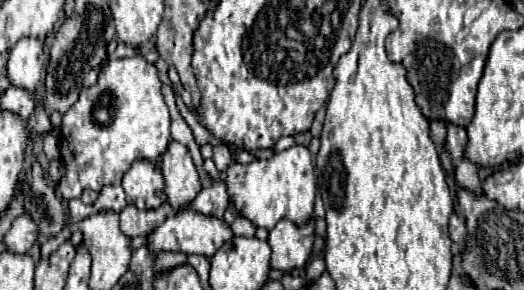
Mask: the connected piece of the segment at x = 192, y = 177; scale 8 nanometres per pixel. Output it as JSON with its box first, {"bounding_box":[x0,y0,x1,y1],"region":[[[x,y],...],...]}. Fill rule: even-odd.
{"bounding_box":[163,141,201,209],"region":[[[171,141],[163,153],[163,175],[167,203],[177,209],[191,203],[201,191],[199,173],[195,169],[191,153],[187,145],[179,141]]]}

